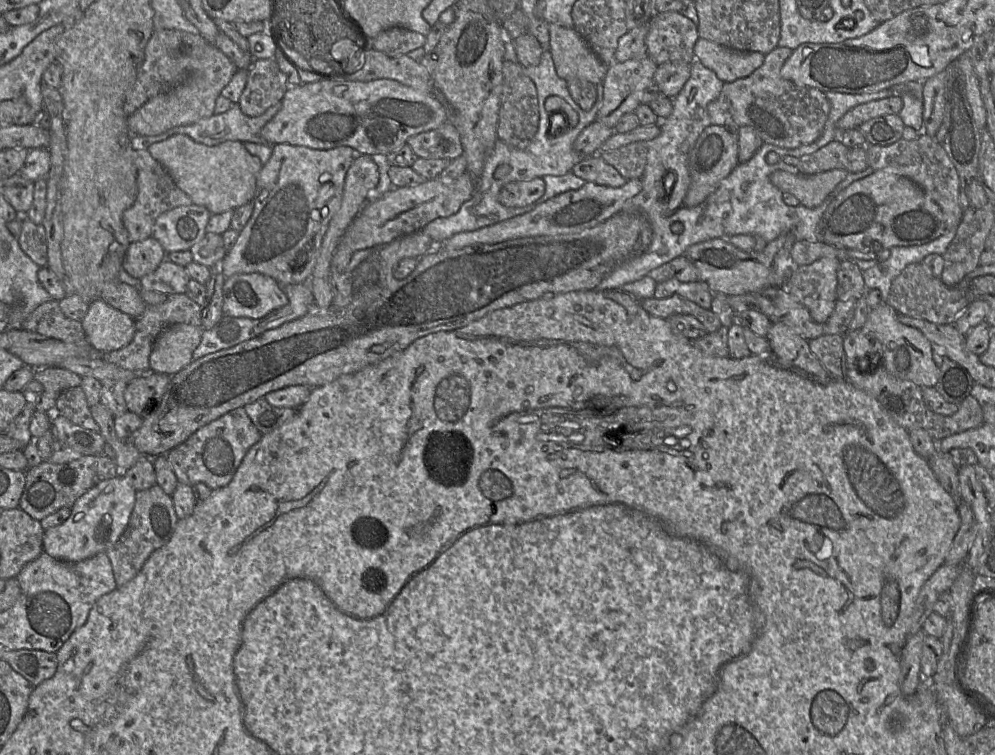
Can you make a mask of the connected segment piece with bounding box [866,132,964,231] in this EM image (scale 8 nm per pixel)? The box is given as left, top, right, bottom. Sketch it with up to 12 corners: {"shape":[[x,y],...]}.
{"shape":[[922,132],[888,146],[867,144],[873,172],[916,183],[940,207],[946,231],[964,214],[959,175]]}

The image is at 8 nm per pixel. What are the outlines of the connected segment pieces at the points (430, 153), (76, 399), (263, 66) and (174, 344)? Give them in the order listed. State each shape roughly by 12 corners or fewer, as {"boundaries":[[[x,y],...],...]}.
{"boundaries":[[[449,122],[408,138],[418,158],[453,160],[463,155]],[[83,389],[56,397],[56,412],[71,423],[100,434]],[[274,58],[253,60],[238,105],[250,117],[281,102]],[[174,324],[156,338],[153,372],[173,375],[193,361],[202,326]]]}

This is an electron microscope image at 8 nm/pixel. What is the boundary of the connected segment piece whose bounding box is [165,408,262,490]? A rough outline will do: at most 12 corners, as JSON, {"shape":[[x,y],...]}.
{"shape":[[244,408],[165,458],[180,483],[231,482],[261,437]]}

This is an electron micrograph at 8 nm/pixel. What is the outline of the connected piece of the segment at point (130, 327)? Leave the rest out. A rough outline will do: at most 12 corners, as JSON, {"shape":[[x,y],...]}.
{"shape":[[100,299],[81,325],[100,353],[127,346],[132,317]]}

